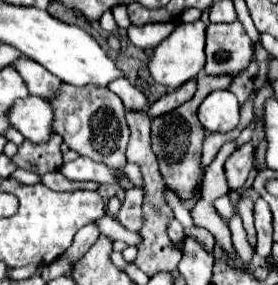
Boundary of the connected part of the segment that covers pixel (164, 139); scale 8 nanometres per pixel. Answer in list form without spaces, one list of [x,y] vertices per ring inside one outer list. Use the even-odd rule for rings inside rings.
[[[198,74],[198,90],[194,94],[192,100],[184,102],[182,106],[174,108],[168,114],[162,114],[158,118],[152,120],[152,148],[156,152],[158,164],[160,164],[160,174],[164,178],[164,182],[180,196],[180,200],[188,202],[192,198],[196,198],[200,182],[204,178],[204,166],[202,166],[202,142],[204,142],[204,130],[202,124],[196,118],[196,110],[200,106],[200,102],[218,88],[228,88],[232,84],[234,78],[210,78],[208,74]]]

